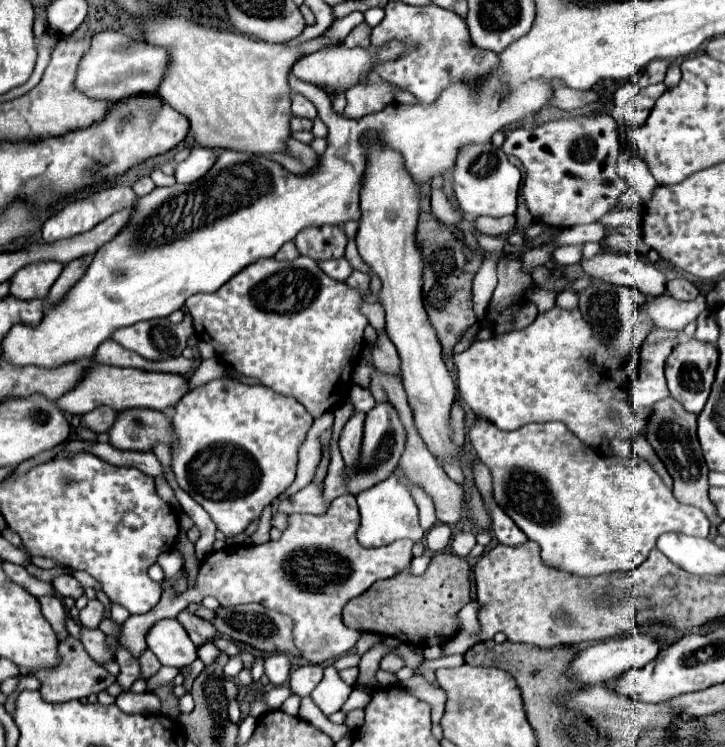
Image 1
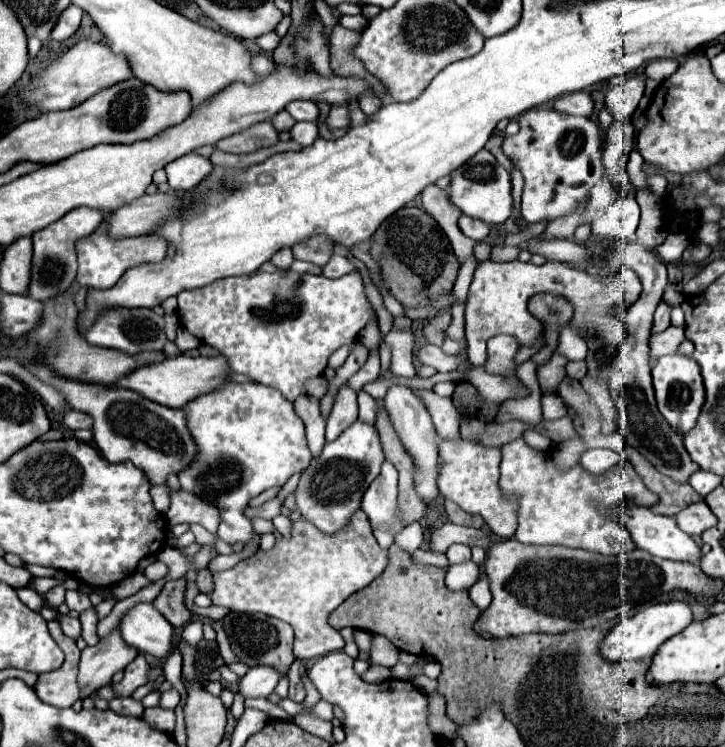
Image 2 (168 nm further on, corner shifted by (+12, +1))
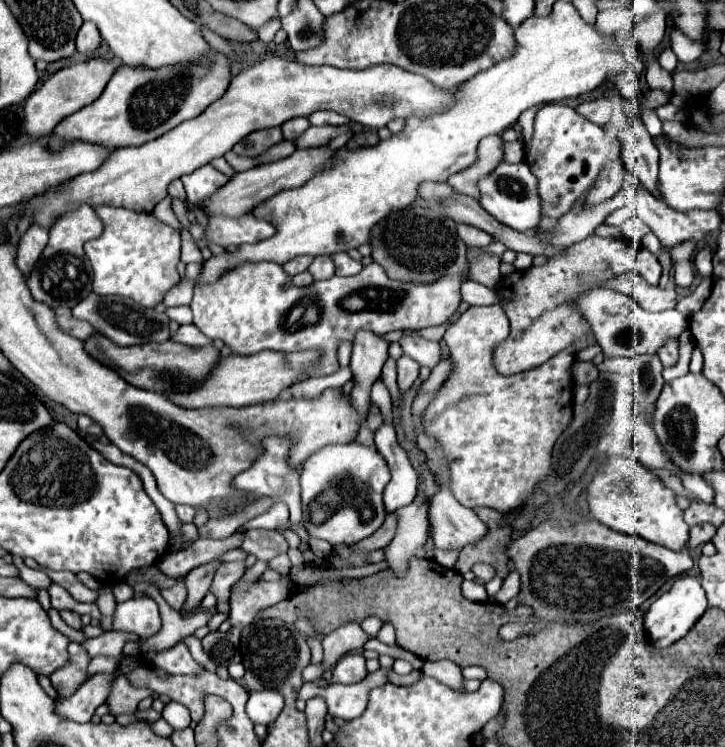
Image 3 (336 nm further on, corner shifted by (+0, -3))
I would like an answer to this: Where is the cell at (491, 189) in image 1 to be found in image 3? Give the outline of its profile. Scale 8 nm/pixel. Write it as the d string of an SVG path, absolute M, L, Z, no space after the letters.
M502 163L492 171L492 175L484 177L480 183L480 205L500 223L516 229L530 231L538 227L542 211L540 211L540 195L538 195L538 179L532 177L532 171L526 163Z

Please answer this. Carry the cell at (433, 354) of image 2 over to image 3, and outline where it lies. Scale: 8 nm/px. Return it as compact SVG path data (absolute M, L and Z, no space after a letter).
M404 331L400 345L408 357L412 357L414 361L418 361L424 367L432 369L440 361L440 345L436 341L428 341L428 339L420 337L418 331Z

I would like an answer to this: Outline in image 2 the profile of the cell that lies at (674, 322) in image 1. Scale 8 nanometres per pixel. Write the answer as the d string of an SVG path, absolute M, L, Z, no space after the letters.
M482 261L474 273L468 303L466 303L466 341L468 341L468 359L472 365L484 363L486 341L492 335L514 335L522 345L534 345L540 337L540 321L532 317L526 309L526 303L536 293L556 293L566 297L574 305L572 325L578 333L594 331L608 339L614 345L622 345L628 337L624 323L624 309L632 307L642 293L642 283L632 269L622 269L614 279L608 277L592 277L582 269L574 269L566 263L548 261L544 265L510 261L510 263L494 263Z

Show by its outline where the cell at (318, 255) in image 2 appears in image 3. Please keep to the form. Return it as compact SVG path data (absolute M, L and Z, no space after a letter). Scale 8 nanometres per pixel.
M316 257L312 261L312 265L308 267L308 271L312 273L314 281L322 281L322 279L330 279L334 275L334 263L330 257Z

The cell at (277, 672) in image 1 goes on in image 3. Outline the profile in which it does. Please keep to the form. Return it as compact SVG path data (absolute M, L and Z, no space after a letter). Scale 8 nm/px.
M258 691L250 693L250 699L246 703L246 715L252 723L268 727L274 723L284 707L284 697L278 691Z

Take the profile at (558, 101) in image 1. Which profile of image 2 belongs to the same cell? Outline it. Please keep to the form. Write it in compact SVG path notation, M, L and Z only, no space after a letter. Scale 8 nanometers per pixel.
M574 91L574 93L566 93L566 95L560 95L556 101L554 101L554 109L560 111L560 113L574 113L574 115L584 115L584 117L590 117L592 113L592 99L586 91Z

